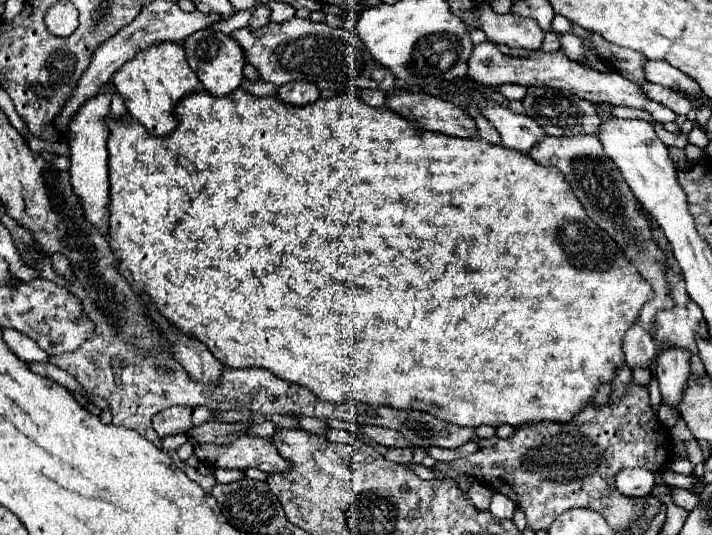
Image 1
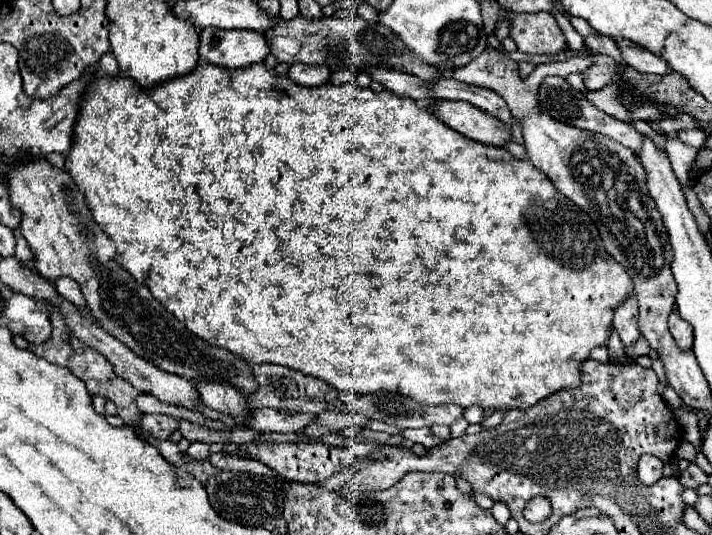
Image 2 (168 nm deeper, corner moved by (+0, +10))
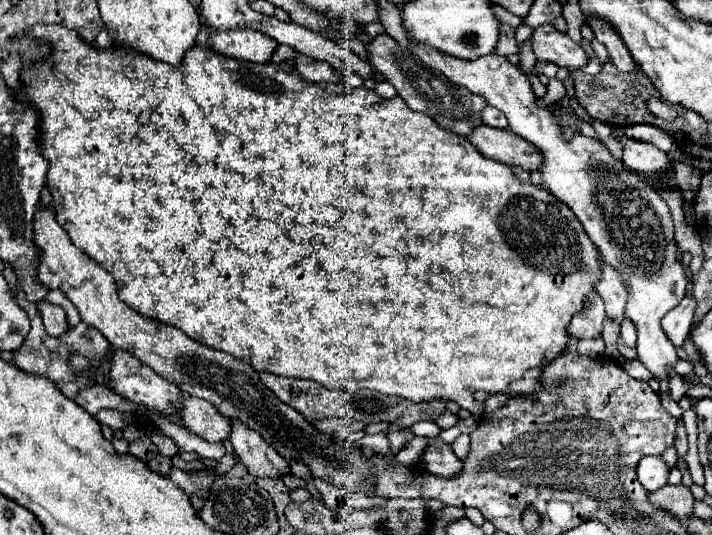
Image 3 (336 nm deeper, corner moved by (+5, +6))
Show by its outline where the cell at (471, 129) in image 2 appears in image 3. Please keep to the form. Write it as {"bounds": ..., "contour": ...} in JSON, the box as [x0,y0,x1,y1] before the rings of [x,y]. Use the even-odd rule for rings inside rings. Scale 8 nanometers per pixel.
{"bounds":[469,125,543,171],"contour":[[[483,125],[471,133],[469,141],[479,149],[479,153],[505,165],[519,165],[525,171],[539,171],[543,165],[541,151],[507,129],[491,129]]]}

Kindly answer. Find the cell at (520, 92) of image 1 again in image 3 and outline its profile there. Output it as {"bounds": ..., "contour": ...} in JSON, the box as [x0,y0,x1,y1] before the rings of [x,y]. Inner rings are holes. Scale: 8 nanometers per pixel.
{"bounds":[521,39,535,73],"contour":[[[531,39],[525,41],[521,45],[521,69],[527,73],[527,71],[533,71],[535,67],[535,55],[533,55],[533,47],[531,47]]]}

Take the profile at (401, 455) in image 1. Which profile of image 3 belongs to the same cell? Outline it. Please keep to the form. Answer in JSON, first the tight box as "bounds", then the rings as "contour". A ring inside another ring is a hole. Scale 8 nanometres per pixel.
{"bounds":[389,429,413,453],"contour":[[[397,429],[393,433],[389,433],[389,441],[391,441],[391,451],[397,453],[399,449],[403,449],[411,439],[413,439],[413,431],[411,429]]]}

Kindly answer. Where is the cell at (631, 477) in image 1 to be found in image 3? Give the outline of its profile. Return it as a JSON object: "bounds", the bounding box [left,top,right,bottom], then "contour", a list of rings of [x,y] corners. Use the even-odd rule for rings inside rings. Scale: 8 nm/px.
{"bounds":[637,457,671,491],"contour":[[[643,457],[637,465],[639,483],[647,491],[655,491],[655,489],[661,489],[663,485],[667,485],[669,471],[671,471],[669,465],[661,457]]]}

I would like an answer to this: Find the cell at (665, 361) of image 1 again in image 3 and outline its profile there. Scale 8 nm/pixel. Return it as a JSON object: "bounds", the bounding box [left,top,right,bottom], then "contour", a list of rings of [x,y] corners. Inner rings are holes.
{"bounds":[663,295,695,347],"contour":[[[685,295],[683,301],[663,317],[663,331],[675,347],[681,347],[683,341],[687,339],[693,325],[693,311],[695,311],[695,297]]]}

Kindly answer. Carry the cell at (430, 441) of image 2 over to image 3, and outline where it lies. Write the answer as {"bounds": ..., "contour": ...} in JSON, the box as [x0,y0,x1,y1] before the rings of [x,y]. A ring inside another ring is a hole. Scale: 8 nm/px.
{"bounds":[423,437,463,477],"contour":[[[435,437],[431,441],[431,447],[425,451],[423,465],[437,477],[455,477],[463,471],[463,463],[455,457],[451,445],[443,443],[439,437]]]}

